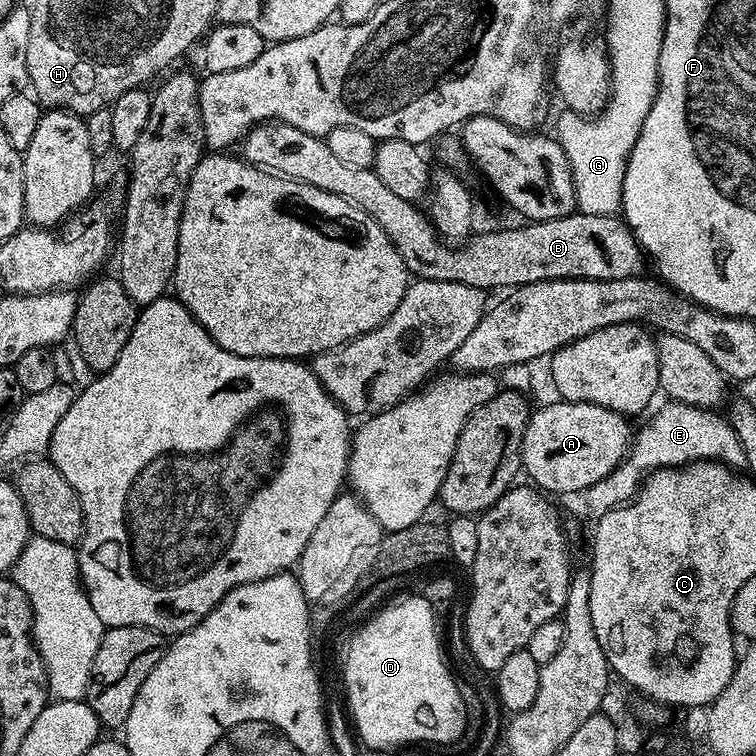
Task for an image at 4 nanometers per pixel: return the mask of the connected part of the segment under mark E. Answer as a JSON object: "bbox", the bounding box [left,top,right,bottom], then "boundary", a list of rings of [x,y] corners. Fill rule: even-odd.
{"bbox":[592,402,747,517],"boundary":[[[675,402],[665,403],[665,408],[640,432],[640,441],[635,441],[630,457],[623,466],[612,472],[606,479],[598,481],[592,488],[592,500],[600,496],[604,500],[604,508],[600,508],[600,517],[631,501],[641,491],[642,481],[646,474],[657,470],[680,470],[697,462],[719,462],[724,466],[747,462],[746,454],[739,444],[735,430],[725,419],[716,417],[713,411],[695,408],[689,404]],[[644,472],[646,472],[644,474]]]}

